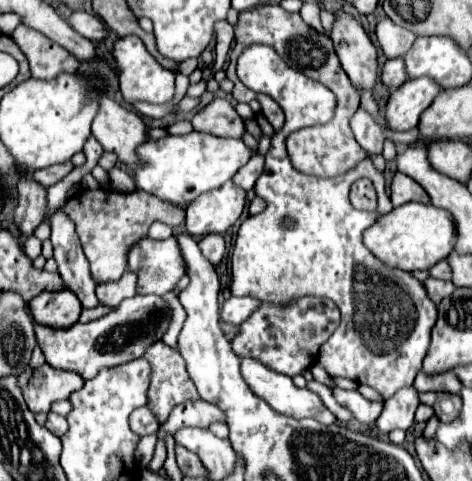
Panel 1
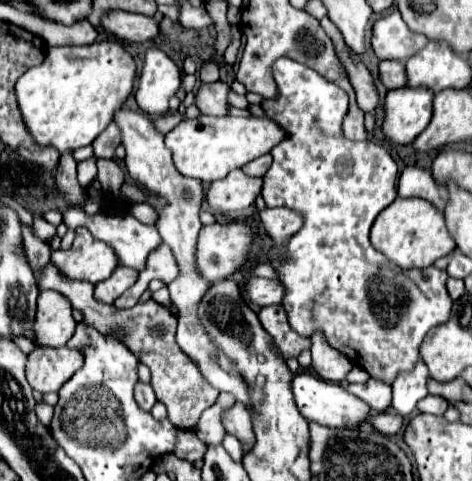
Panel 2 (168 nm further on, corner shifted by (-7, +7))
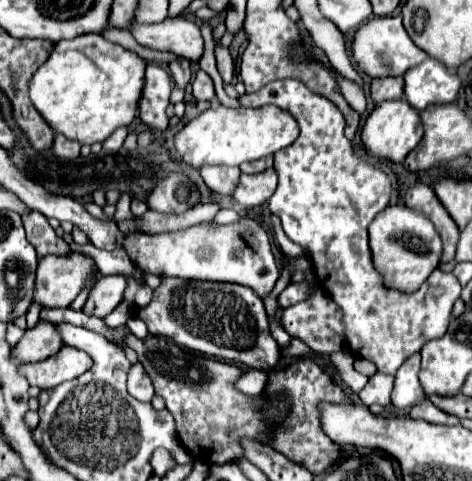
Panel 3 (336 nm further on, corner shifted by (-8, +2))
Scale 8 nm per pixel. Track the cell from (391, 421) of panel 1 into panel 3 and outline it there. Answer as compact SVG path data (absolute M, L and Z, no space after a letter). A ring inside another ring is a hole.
M412 354L404 366L396 372L396 382L394 382L394 392L392 392L392 404L398 410L406 410L416 406L424 398L422 384L418 380L420 372L420 354Z

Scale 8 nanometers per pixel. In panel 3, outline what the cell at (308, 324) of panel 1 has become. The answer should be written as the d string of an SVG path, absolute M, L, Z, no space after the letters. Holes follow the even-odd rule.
M322 288L316 290L314 296L306 298L304 302L296 304L296 306L288 306L286 310L282 310L280 322L284 326L284 330L292 336L302 340L304 344L308 344L314 352L318 354L330 354L336 350L344 350L344 340L342 340L342 322L340 322L340 310L338 306L324 294Z

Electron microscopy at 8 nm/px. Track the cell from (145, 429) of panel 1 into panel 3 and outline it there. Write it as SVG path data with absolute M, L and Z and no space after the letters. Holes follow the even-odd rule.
M134 364L128 374L128 392L140 402L152 402L154 398L152 382L140 364Z

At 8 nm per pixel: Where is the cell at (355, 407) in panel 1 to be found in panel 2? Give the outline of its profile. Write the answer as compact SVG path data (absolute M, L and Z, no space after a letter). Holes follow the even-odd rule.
M371 377L367 383L349 385L347 391L353 393L355 397L363 399L373 411L387 411L391 405L391 385L387 385L385 381L379 381L375 377Z

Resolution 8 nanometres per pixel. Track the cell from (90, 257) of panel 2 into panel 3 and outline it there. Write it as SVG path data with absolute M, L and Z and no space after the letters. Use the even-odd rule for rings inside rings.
M48 254L38 262L34 302L48 308L66 308L92 278L96 278L96 266L90 254Z

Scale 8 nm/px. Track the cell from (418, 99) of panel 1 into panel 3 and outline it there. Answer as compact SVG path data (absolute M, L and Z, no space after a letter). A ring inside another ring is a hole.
M404 98L386 100L380 106L376 106L362 130L362 142L368 154L376 158L386 158L392 162L402 162L408 156L408 152L422 140L422 136L424 136L424 124L422 124L420 112L414 106L410 106Z

